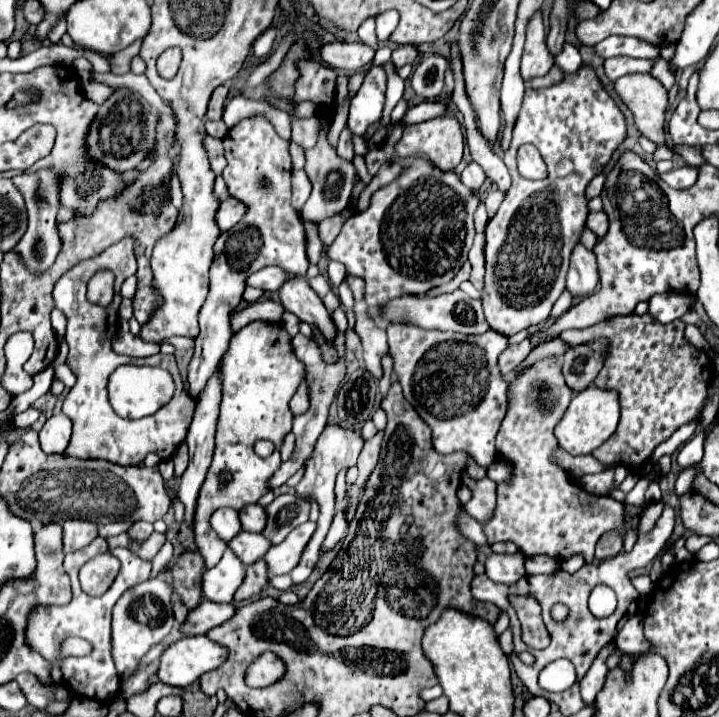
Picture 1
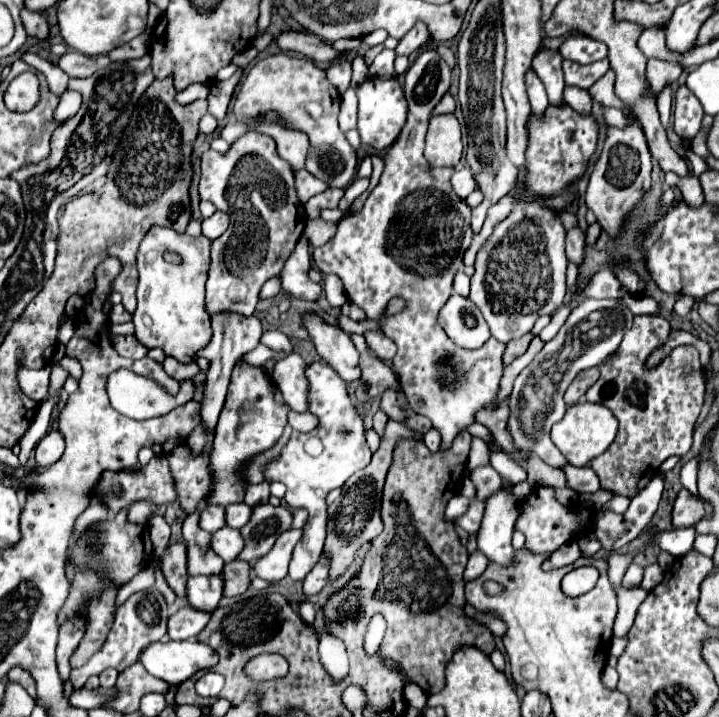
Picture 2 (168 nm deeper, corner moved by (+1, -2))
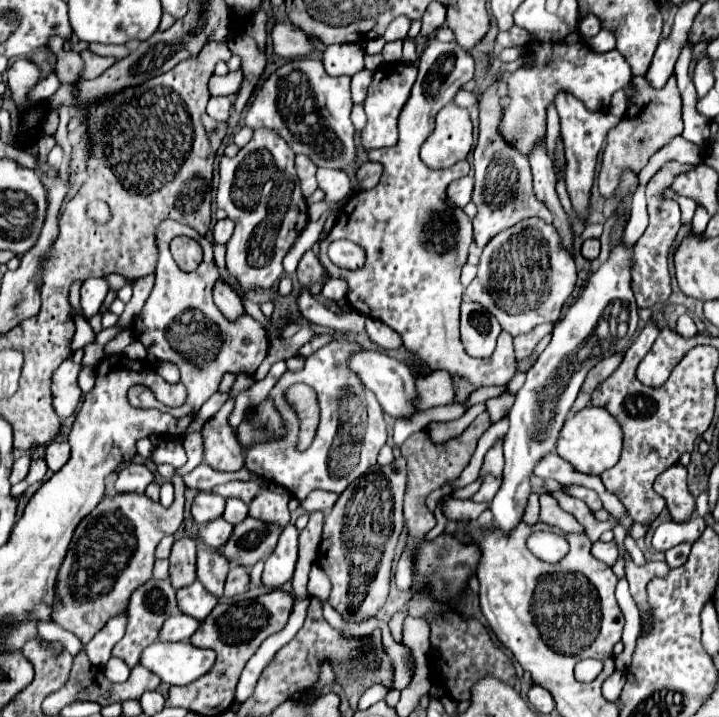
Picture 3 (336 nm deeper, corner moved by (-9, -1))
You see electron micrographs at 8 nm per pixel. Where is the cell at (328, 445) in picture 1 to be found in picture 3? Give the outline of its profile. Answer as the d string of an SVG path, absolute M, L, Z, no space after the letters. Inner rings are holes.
M332 341L326 347L320 347L312 355L306 357L304 367L300 371L286 371L272 389L286 391L294 383L306 383L314 387L320 403L320 425L314 443L306 451L296 449L298 423L296 415L288 409L276 409L284 421L286 433L282 437L270 437L264 443L256 443L244 449L246 453L246 469L260 479L274 481L286 487L294 497L304 499L314 489L324 489L332 493L342 493L356 477L364 475L372 465L376 465L376 457L380 447L388 439L388 427L384 421L382 407L372 391L362 387L362 381L350 367L346 367L350 355L354 351L362 351L364 347L356 341Z

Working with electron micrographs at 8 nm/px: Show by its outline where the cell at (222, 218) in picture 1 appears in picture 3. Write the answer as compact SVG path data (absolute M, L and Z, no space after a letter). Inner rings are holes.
M222 219L214 225L212 229L212 235L214 235L214 243L222 243L226 245L228 239L232 237L232 231L234 231L234 223L230 219Z

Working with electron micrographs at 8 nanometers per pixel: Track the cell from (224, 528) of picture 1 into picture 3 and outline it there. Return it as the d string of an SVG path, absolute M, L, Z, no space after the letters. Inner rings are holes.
M198 493L192 501L192 517L198 525L208 523L210 519L216 519L222 515L224 511L224 503L226 499L214 495L214 493Z

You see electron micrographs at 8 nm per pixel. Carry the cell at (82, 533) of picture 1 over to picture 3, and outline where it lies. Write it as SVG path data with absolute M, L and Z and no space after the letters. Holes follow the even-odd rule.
M128 463L128 465L124 465L124 469L118 471L116 491L136 491L136 493L144 493L144 489L152 481L154 481L154 475L152 475L152 471L146 465Z

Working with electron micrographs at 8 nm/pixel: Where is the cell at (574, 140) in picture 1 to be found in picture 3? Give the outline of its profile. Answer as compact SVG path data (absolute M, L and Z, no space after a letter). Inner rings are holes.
M532 217L516 223L514 227L498 233L482 251L478 275L476 279L466 287L466 295L486 307L490 311L500 327L508 331L512 337L532 331L540 323L554 323L562 311L562 305L572 295L576 285L576 265L574 259L562 249L560 237L552 225L546 225L542 219Z

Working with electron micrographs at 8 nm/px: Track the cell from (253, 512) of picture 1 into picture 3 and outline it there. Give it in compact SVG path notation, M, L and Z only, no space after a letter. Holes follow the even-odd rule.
M226 499L226 509L224 509L222 517L224 517L228 523L236 525L236 523L240 523L242 519L248 517L248 505L242 503L240 499Z

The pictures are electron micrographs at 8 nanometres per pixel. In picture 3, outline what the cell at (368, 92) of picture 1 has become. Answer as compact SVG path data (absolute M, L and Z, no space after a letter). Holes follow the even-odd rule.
M402 61L382 65L374 73L374 79L370 83L370 91L368 91L366 101L364 101L368 121L366 121L366 127L360 131L360 141L362 141L362 147L366 151L380 149L380 147L392 147L398 143L398 129L396 129L398 113L404 107L406 99L410 97L410 89L416 81L416 73L418 73L416 65L408 65Z

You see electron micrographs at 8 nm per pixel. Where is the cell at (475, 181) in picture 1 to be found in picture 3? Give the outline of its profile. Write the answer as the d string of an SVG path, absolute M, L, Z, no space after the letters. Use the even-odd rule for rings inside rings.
M462 177L462 179L456 179L454 183L450 183L450 187L446 189L446 195L456 207L464 207L472 197L472 189L474 189L474 179Z

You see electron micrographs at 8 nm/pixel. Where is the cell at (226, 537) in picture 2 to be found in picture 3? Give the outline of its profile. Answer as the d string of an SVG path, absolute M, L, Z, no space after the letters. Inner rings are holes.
M218 517L218 519L202 525L202 527L198 529L198 533L196 533L196 539L198 539L204 547L218 549L222 543L228 541L230 533L232 533L232 525L226 523L222 517Z

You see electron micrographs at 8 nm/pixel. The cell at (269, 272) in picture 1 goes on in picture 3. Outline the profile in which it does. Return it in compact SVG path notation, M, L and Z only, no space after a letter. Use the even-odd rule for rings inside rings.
M332 279L324 285L322 289L322 295L326 299L332 299L332 301L340 301L346 297L346 281L344 279Z

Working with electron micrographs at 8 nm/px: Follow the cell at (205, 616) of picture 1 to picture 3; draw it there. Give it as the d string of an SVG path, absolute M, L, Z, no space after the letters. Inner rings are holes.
M172 615L170 619L166 619L166 623L162 625L162 631L158 635L158 641L188 641L192 637L192 633L198 629L198 621L190 619L188 615Z

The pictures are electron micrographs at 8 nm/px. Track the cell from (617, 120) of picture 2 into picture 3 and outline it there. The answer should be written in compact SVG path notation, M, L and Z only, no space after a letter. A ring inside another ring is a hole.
M616 91L616 93L612 95L610 113L614 113L616 117L622 117L622 115L626 113L626 93L624 93L624 91Z

